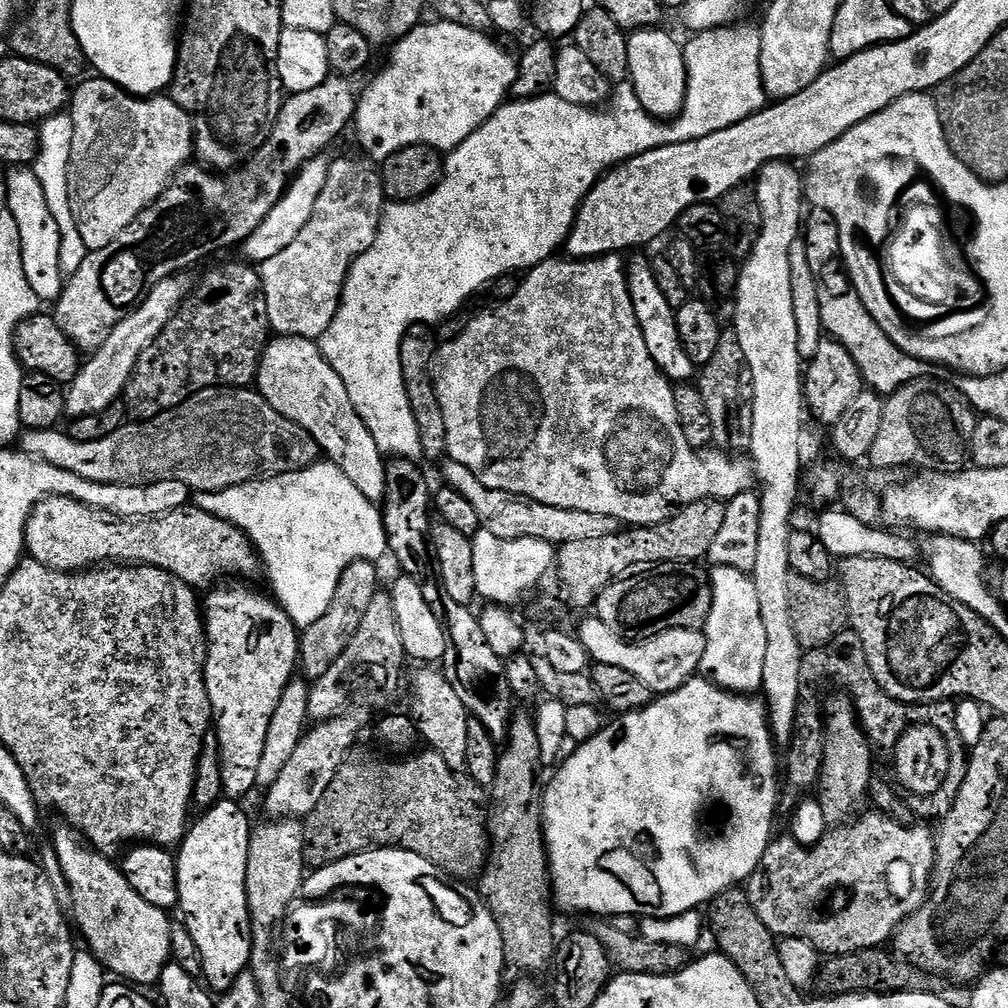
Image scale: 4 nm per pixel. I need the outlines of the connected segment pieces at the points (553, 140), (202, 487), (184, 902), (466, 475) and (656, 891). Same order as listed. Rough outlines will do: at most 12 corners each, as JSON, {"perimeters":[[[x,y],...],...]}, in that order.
{"perimeters":[[[759,29],[697,32],[671,122],[512,100],[385,203],[320,352],[423,459],[400,343],[553,259],[605,172],[767,105]],[[207,388],[97,441],[19,451],[99,484],[221,492],[318,442],[259,391]],[[220,799],[175,853],[178,912],[223,994],[249,971],[253,825]],[[462,462],[443,483],[474,506],[494,538],[559,546],[621,531],[604,514],[562,510],[490,490]],[[707,678],[552,773],[557,909],[670,918],[760,868],[759,699]]]}

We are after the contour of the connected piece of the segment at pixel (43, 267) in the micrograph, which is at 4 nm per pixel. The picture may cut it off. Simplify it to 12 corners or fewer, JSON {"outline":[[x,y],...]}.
{"outline":[[35,171],[6,176],[22,270],[41,302],[62,294],[62,234]]}

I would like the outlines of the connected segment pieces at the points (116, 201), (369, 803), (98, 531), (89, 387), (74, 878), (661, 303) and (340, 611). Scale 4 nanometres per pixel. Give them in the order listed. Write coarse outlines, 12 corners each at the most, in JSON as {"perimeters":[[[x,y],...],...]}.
{"perimeters":[[[103,78],[70,96],[68,197],[89,252],[189,163],[167,95]],[[353,751],[303,821],[315,870],[371,848],[479,877],[485,809],[437,752]],[[47,496],[24,531],[55,572],[161,568],[197,590],[252,576],[244,532],[195,506],[129,522]],[[188,274],[162,278],[66,388],[66,412],[103,414],[188,299]],[[71,826],[71,919],[113,977],[159,985],[173,921]],[[652,260],[626,264],[630,302],[650,358],[672,382],[697,375],[678,338],[676,309]],[[371,560],[338,578],[330,610],[300,632],[298,664],[315,682],[350,646],[381,587]]]}

